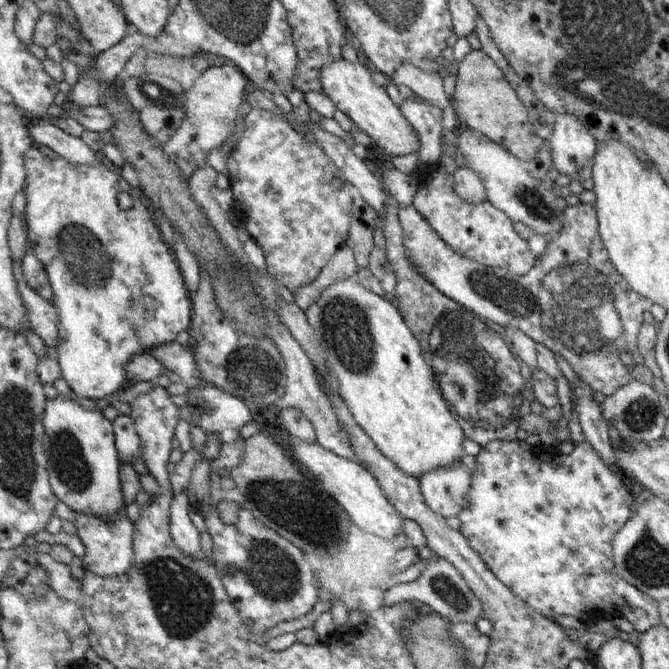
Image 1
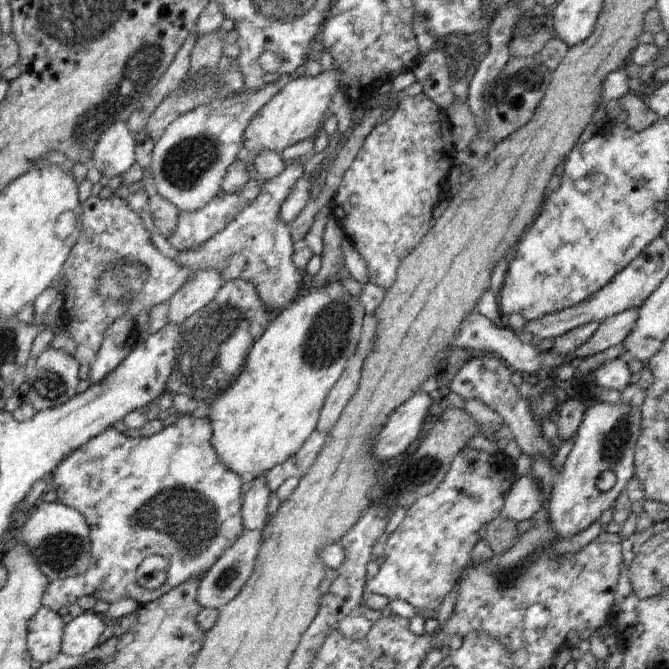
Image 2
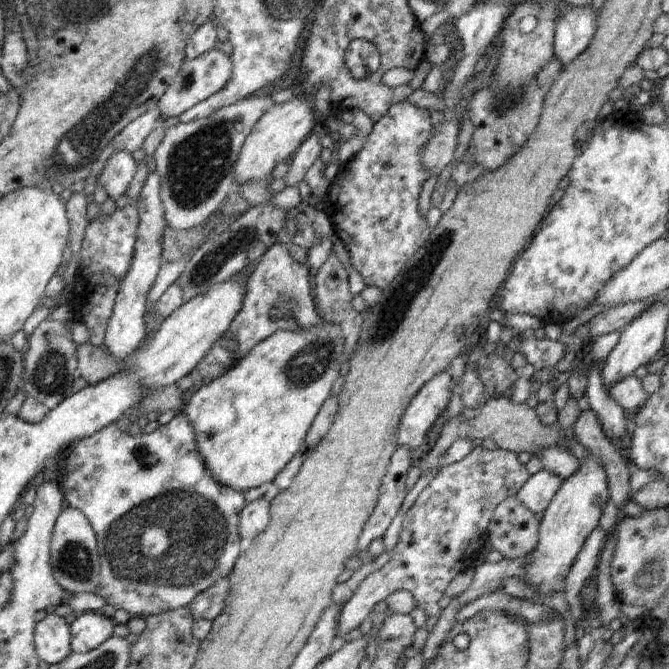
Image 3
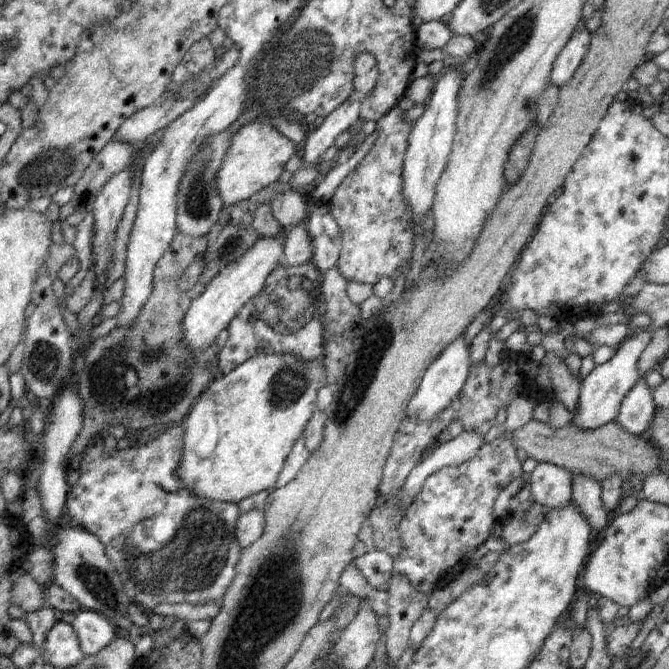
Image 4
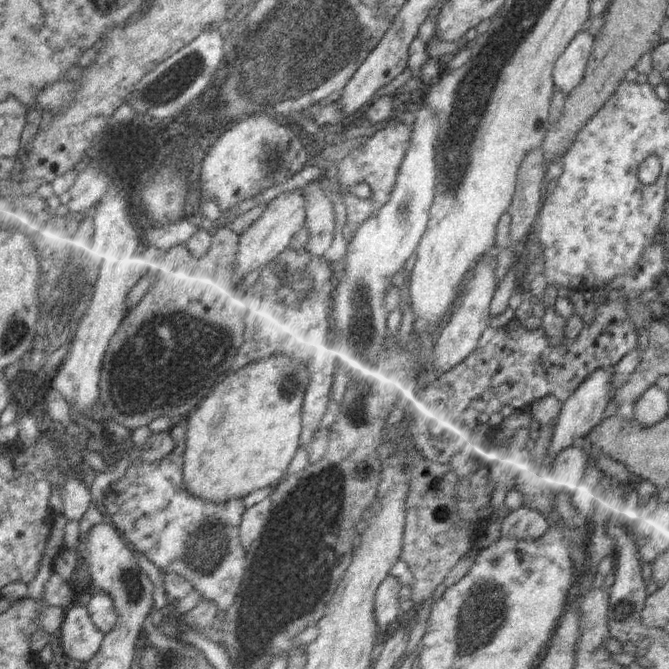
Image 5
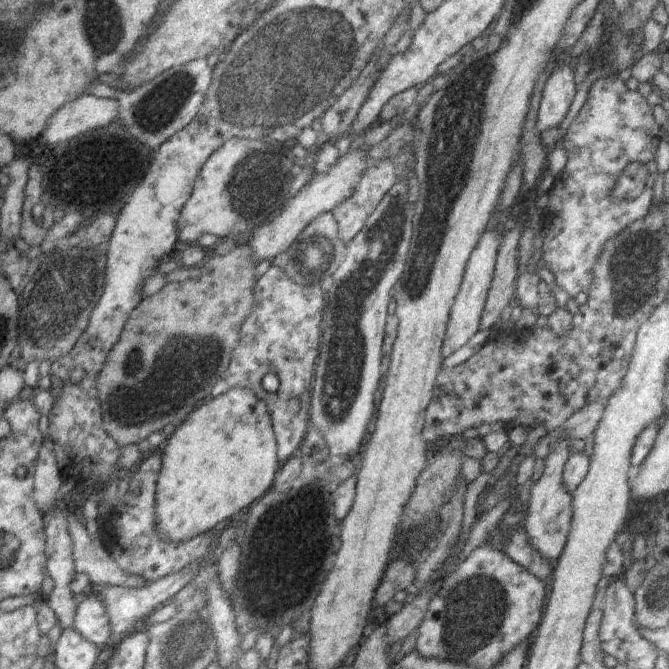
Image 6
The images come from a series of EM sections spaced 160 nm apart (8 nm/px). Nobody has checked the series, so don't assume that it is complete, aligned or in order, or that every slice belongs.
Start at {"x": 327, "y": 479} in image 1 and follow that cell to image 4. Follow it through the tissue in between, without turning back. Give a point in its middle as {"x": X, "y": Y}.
{"x": 443, "y": 381}

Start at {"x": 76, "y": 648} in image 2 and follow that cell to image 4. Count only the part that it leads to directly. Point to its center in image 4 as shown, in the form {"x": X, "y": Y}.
{"x": 93, "y": 630}

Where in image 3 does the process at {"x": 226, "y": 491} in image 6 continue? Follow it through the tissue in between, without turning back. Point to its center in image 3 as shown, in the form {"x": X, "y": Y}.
{"x": 250, "y": 423}

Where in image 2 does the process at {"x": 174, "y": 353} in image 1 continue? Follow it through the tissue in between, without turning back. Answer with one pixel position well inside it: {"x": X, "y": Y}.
{"x": 628, "y": 290}

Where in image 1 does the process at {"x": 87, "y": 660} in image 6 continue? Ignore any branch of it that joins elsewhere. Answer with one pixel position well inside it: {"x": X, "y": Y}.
{"x": 658, "y": 648}

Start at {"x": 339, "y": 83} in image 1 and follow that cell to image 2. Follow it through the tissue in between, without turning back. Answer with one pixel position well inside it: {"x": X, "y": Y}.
{"x": 296, "y": 113}

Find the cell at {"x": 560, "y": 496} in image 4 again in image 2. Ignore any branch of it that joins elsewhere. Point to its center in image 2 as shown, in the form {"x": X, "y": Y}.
{"x": 525, "y": 500}

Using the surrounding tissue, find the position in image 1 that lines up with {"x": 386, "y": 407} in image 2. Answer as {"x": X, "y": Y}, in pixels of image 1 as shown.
{"x": 304, "y": 429}

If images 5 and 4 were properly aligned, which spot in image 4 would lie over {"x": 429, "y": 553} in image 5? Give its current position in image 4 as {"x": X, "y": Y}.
{"x": 416, "y": 566}

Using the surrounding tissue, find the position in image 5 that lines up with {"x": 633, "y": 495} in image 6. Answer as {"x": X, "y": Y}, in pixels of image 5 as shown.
{"x": 638, "y": 480}

